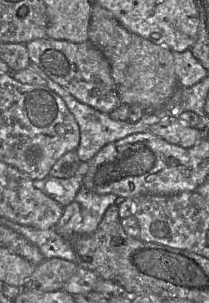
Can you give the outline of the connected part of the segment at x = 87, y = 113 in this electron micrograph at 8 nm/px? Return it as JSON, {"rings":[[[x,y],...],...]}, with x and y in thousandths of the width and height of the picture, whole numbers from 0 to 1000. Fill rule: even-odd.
{"rings":[[[148,205],[144,224],[225,264],[220,284],[306,330],[325,360],[359,386],[383,426],[383,472],[368,488],[368,508],[392,531],[431,535],[431,528],[440,528],[502,479],[565,465],[627,442],[708,432],[718,416],[766,403],[813,380],[804,353],[785,353],[742,366],[694,370],[656,403],[545,396],[522,376],[478,370],[426,347],[373,333],[292,281],[249,267],[182,215]]]}

